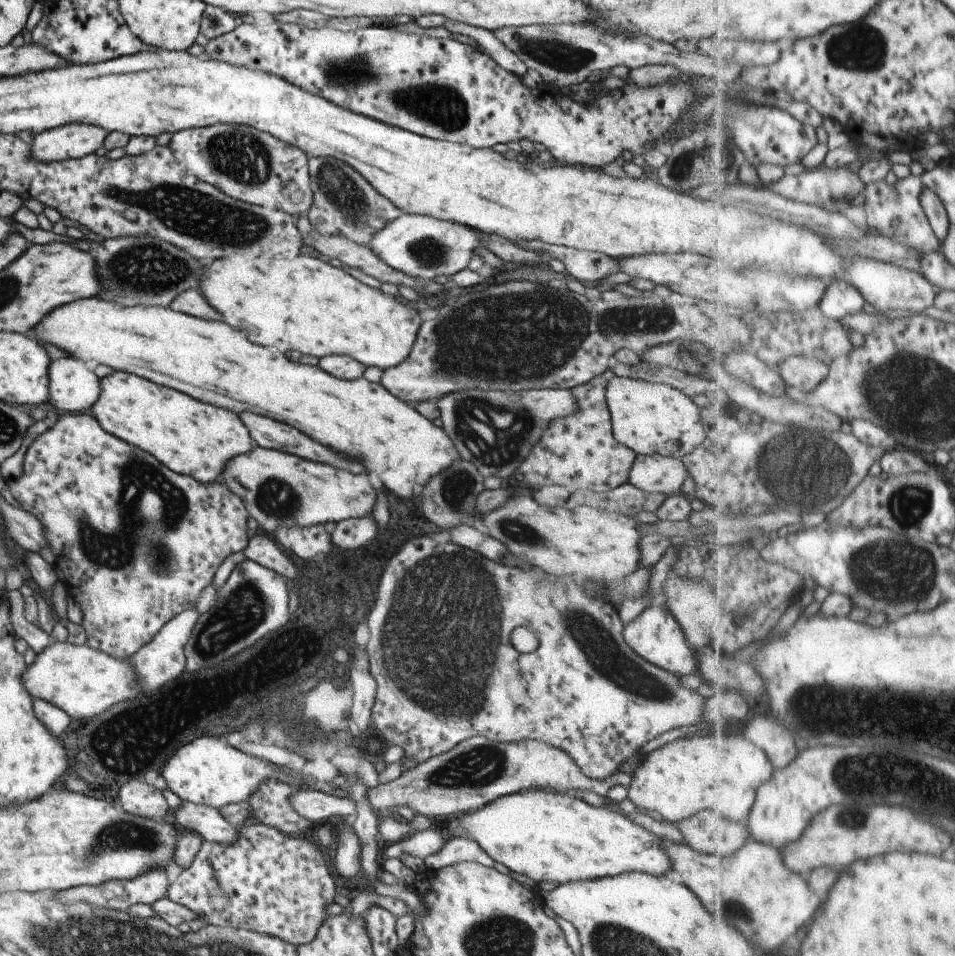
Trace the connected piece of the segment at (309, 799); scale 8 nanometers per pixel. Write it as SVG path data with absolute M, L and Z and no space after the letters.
M299 790L289 794L287 798L291 808L309 822L319 822L319 820L326 822L336 816L350 818L355 812L355 806L352 805L350 797L335 798L323 792Z

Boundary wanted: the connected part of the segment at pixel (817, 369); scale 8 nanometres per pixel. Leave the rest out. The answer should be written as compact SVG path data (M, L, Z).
M809 356L787 358L778 368L787 385L800 388L806 392L817 390L827 379L829 366Z

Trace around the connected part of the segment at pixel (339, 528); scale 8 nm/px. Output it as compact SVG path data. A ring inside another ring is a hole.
M367 514L361 518L349 518L337 522L329 534L329 540L333 548L355 553L359 552L359 548L367 548L369 542L375 542L375 532L377 532L377 522Z

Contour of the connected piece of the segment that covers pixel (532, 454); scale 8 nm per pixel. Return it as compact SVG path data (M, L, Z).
M595 376L585 384L571 389L573 398L577 400L577 412L565 418L555 418L545 426L545 432L541 432L539 440L517 466L517 472L513 472L512 483L529 490L559 485L569 492L592 490L605 493L613 488L622 488L636 455L613 439L605 404L605 386L607 381L602 376Z

